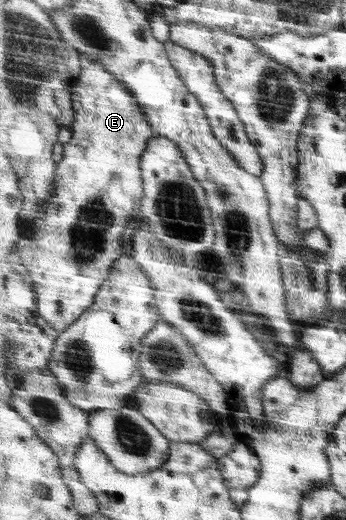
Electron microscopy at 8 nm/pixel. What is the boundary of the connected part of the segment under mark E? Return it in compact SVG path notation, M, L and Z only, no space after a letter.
M90 59L90 62L84 65L84 71L79 88L74 93L77 102L75 106L77 110L77 119L75 119L75 123L71 126L73 127L75 135L73 135L73 139L68 144L65 144L66 157L64 161L58 163L57 190L55 197L51 197L51 199L47 201L43 217L37 217L37 221L35 221L36 224L31 227L31 230L35 229L35 233L37 233L35 239L31 239L31 241L25 241L25 239L23 239L23 241L21 241L21 249L19 249L19 251L21 251L20 254L23 255L23 261L25 261L25 265L27 265L27 269L31 271L31 275L33 275L33 279L35 279L35 287L37 287L37 293L39 293L38 303L39 307L41 307L41 315L43 315L55 329L59 329L59 331L69 329L69 327L75 324L75 321L95 303L95 297L97 297L99 289L103 287L103 283L107 281L111 267L115 265L117 259L123 257L123 248L126 247L125 232L127 232L127 226L133 223L133 218L135 218L135 216L143 215L144 212L143 198L145 198L146 186L143 177L142 158L148 149L150 140L156 136L145 108L139 103L139 99L135 97L133 91L122 81L119 81L115 73L111 73L103 63L93 61L93 59Z

